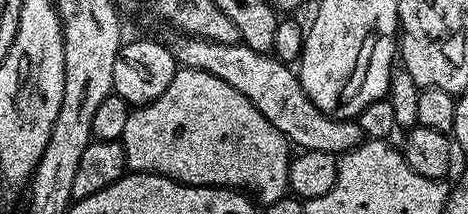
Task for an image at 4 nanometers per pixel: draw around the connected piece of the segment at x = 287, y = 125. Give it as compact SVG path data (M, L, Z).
M184 35L174 38L174 41L168 42L168 46L180 68L207 71L215 75L215 79L223 79L227 87L235 87L235 91L242 93L261 112L263 119L275 127L275 131L283 134L290 146L301 151L310 149L347 155L366 140L365 132L357 120L334 117L320 110L308 98L298 74L286 62L278 61L268 53L251 51L251 47L240 43L228 45Z

